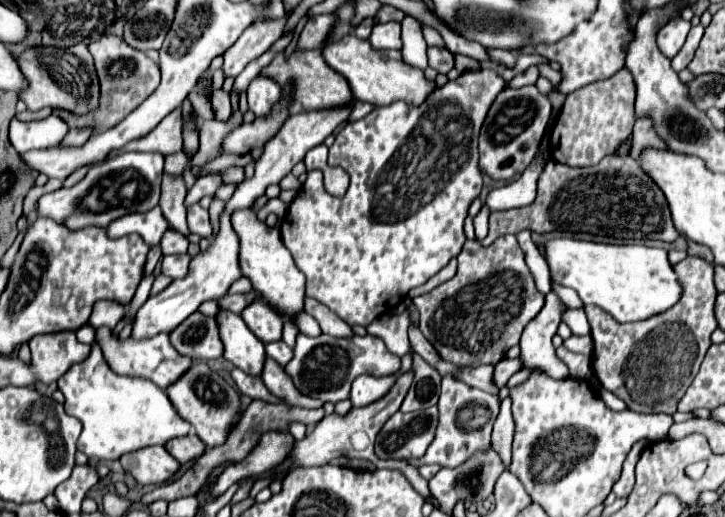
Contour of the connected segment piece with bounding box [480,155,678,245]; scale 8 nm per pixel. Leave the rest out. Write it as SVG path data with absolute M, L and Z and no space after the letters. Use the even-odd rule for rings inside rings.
M608 155L592 167L568 167L550 159L538 179L536 201L520 209L490 213L490 231L480 243L490 245L500 235L514 235L520 229L532 229L538 233L548 233L554 229L582 231L624 241L660 239L672 243L678 237L660 187L638 167L632 157L622 155Z

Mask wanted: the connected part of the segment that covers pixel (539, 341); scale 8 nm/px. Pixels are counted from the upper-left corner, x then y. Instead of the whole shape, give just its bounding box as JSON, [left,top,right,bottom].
[520,291,568,379]

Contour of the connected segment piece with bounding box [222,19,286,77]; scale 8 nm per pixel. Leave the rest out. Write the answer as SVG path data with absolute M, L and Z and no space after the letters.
M260 21L250 25L240 39L224 53L224 77L238 77L238 73L254 59L258 59L264 51L268 51L282 35L286 21Z

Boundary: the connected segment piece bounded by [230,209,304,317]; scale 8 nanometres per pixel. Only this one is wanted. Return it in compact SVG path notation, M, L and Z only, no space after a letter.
M252 209L234 211L234 215L230 217L230 223L240 239L240 253L238 253L240 269L252 281L254 291L258 291L258 295L262 295L264 301L270 303L282 315L288 315L288 317L298 315L298 311L304 309L302 305L304 303L304 275L294 265L290 251L286 251L280 239L280 231L260 221Z

